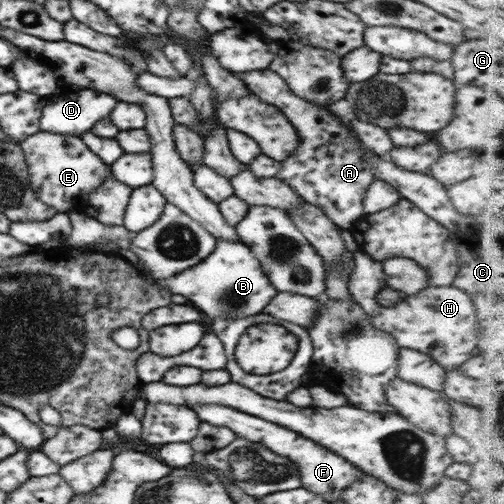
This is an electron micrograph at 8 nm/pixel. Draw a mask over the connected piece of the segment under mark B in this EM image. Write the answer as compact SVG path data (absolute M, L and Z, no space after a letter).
M218 239L216 248L212 250L210 256L164 281L150 279L146 270L144 270L144 264L140 262L140 258L134 252L130 252L126 248L118 248L116 253L130 261L145 280L151 280L159 286L166 286L172 292L172 295L184 296L184 298L187 298L187 304L196 306L198 310L202 310L210 318L214 318L214 316L246 318L246 316L258 314L277 294L276 288L266 277L266 273L260 267L260 261L254 257L250 247L238 240Z

